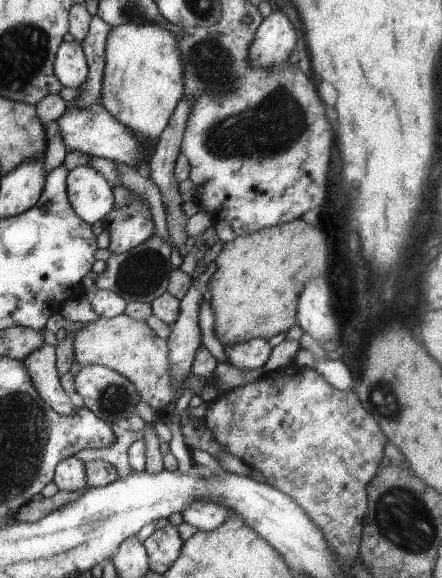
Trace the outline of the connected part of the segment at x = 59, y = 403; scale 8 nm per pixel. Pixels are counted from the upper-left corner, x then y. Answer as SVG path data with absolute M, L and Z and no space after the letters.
M42 342L38 348L28 352L28 356L24 356L22 361L32 386L44 404L48 404L60 417L72 416L76 407L60 387L55 367L55 346Z

